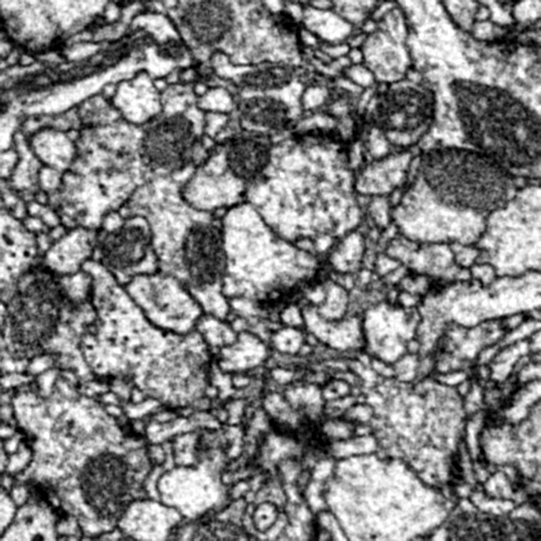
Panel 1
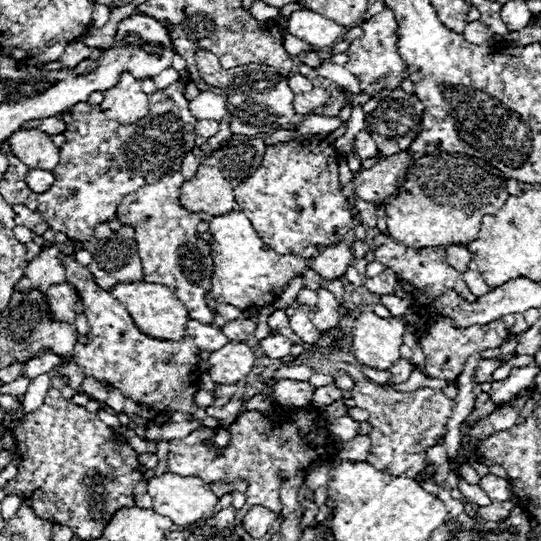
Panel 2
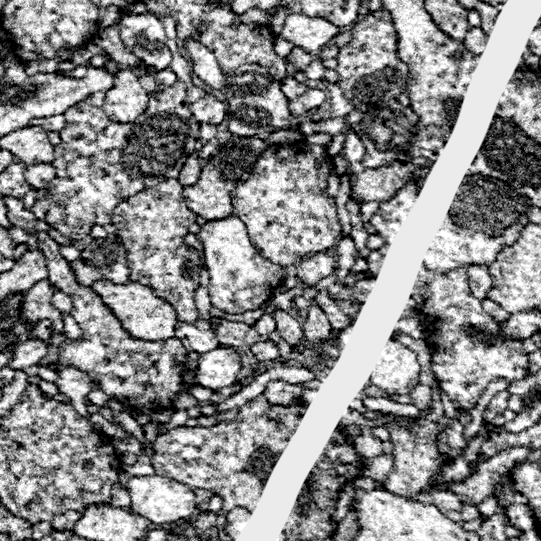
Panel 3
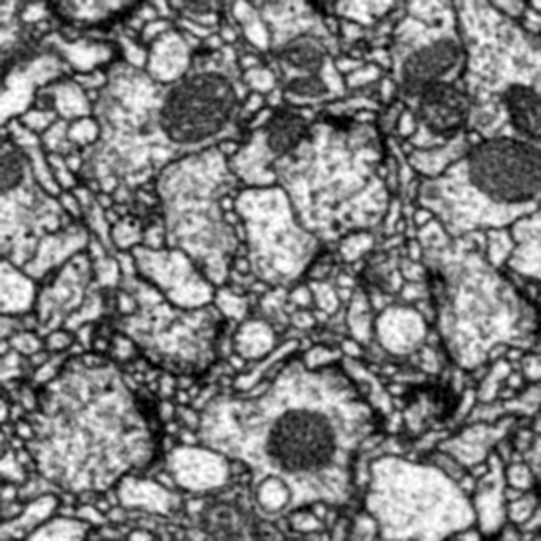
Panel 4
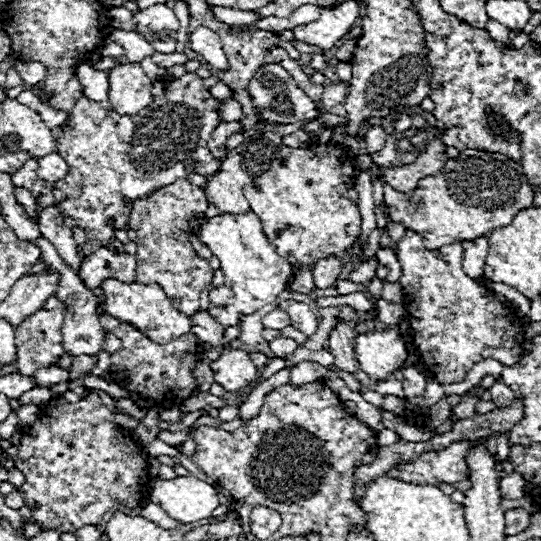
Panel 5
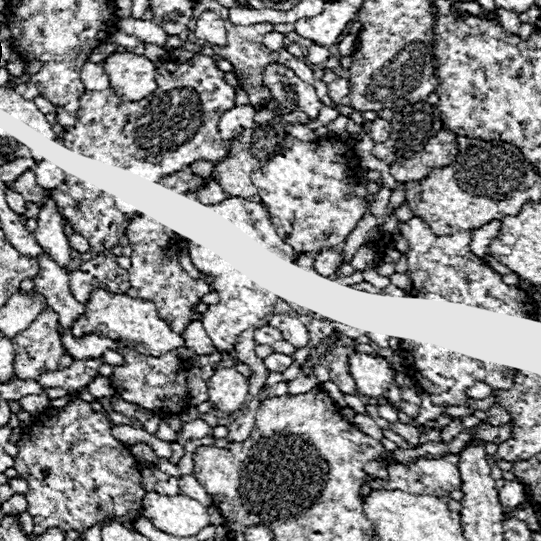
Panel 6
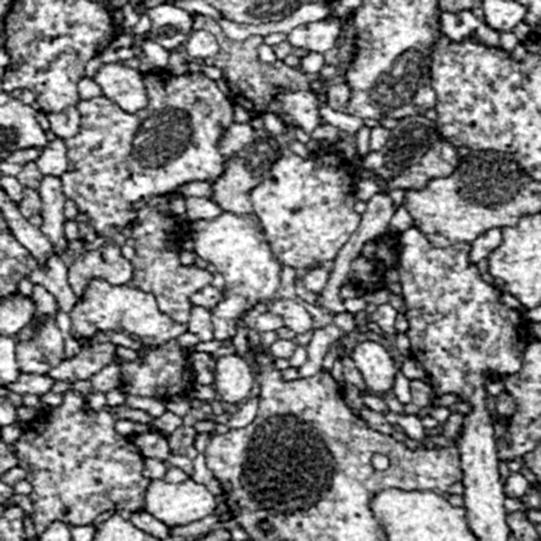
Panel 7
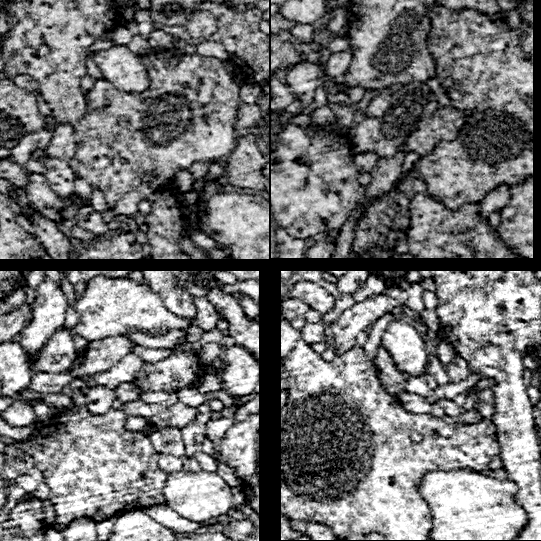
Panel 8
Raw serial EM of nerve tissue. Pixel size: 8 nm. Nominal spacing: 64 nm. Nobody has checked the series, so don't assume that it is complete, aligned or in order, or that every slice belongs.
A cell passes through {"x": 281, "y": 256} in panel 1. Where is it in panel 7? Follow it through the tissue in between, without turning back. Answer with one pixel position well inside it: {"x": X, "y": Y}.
{"x": 238, "y": 248}

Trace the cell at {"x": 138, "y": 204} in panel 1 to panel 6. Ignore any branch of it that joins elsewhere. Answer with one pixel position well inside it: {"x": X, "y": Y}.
{"x": 157, "y": 277}

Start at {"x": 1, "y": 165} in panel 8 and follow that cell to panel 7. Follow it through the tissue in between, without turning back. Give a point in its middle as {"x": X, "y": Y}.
{"x": 15, "y": 190}

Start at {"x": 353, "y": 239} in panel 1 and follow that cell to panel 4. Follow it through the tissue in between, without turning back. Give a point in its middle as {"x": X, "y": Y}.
{"x": 352, "y": 248}

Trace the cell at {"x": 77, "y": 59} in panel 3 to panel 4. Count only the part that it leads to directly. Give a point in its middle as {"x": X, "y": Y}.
{"x": 144, "y": 12}

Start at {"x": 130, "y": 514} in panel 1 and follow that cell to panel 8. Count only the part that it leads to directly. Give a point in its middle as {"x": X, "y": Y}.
{"x": 135, "y": 533}

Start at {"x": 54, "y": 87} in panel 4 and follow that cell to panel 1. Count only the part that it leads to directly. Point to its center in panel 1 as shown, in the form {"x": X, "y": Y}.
{"x": 53, "y": 147}

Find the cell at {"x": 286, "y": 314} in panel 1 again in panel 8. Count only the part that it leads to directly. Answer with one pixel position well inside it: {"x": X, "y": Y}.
{"x": 292, "y": 308}

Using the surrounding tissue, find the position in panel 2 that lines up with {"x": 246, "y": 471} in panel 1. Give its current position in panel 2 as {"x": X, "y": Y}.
{"x": 238, "y": 475}

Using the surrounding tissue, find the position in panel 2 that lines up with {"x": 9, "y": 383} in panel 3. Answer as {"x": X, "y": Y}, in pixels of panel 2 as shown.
{"x": 29, "y": 392}

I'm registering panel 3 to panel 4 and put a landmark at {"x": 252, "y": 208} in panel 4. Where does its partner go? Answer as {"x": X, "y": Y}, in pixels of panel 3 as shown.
{"x": 212, "y": 242}

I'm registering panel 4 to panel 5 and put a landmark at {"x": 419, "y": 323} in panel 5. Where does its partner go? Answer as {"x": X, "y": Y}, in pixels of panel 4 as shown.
{"x": 439, "y": 308}

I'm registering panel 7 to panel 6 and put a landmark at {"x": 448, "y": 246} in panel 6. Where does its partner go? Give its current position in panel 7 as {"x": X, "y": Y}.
{"x": 443, "y": 260}

